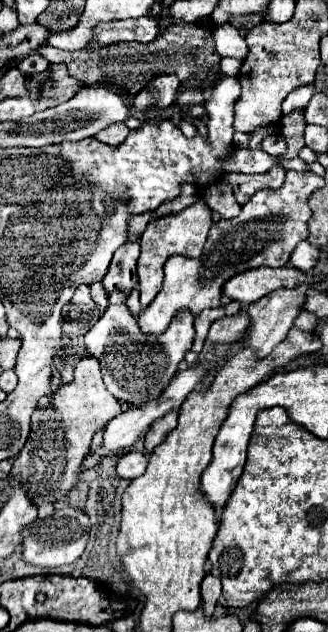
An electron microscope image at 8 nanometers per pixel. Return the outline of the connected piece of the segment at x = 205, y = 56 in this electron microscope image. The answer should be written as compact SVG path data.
M177 21L169 25L159 39L151 43L115 43L107 47L93 47L85 51L59 51L51 45L45 43L45 47L39 49L39 55L43 55L49 63L63 63L66 65L69 74L85 85L99 85L103 83L103 67L105 67L105 85L137 95L153 77L173 73L177 75L181 82L185 83L187 79L199 77L201 86L196 89L189 89L179 93L176 103L180 106L183 113L187 113L189 107L193 105L203 105L203 90L215 85L215 79L219 75L211 75L211 67L215 67L221 57L215 49L213 43L213 31L205 29L201 23L183 23Z

